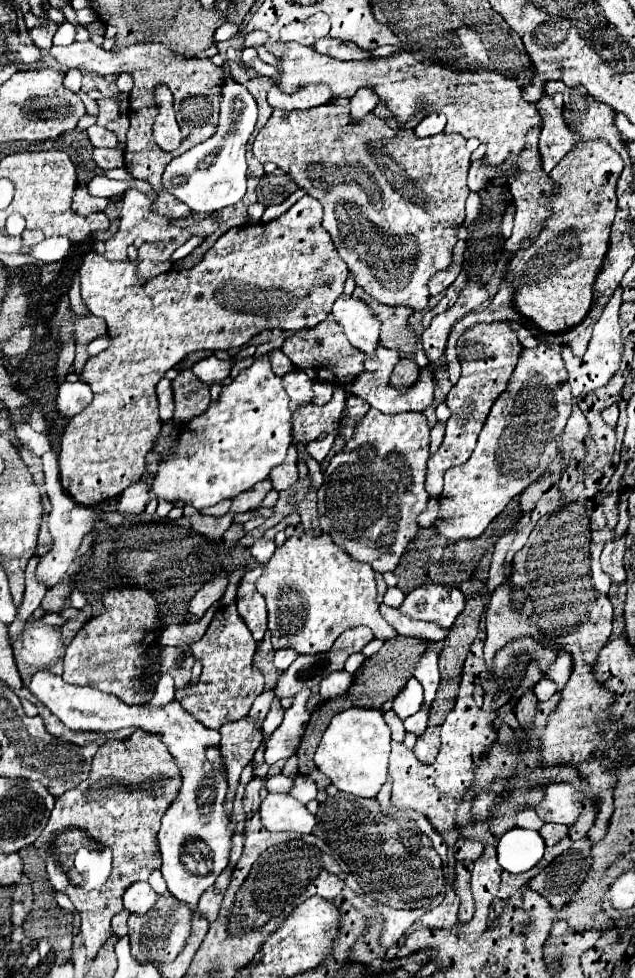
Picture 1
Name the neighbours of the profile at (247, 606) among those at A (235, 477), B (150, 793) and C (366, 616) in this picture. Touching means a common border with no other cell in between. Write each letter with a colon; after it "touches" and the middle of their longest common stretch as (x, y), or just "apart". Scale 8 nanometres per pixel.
A: apart
B: apart
C: touches (263, 595)

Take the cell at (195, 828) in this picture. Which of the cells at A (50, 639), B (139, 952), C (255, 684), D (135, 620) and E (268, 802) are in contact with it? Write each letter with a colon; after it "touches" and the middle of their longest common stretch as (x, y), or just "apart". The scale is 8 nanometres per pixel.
A: touches (33, 674)
B: touches (182, 902)
C: touches (194, 717)
D: touches (100, 690)
E: apart

